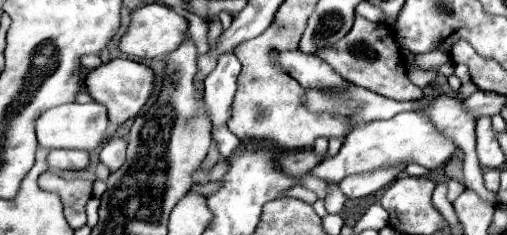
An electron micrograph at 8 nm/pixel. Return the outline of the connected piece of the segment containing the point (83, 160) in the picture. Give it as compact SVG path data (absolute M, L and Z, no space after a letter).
M50 150L48 166L60 170L84 170L88 168L90 156L84 150Z

